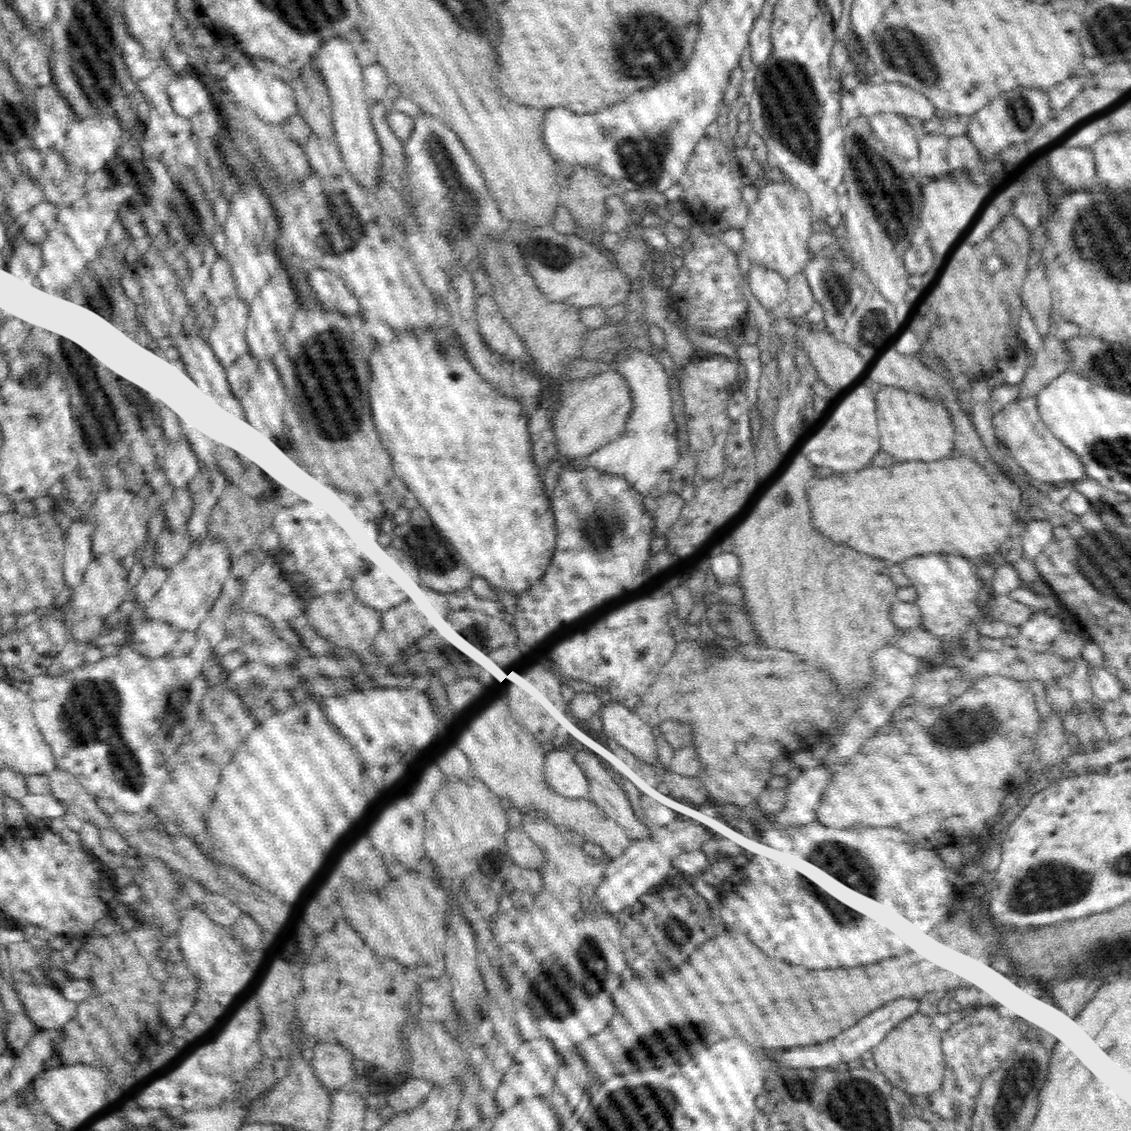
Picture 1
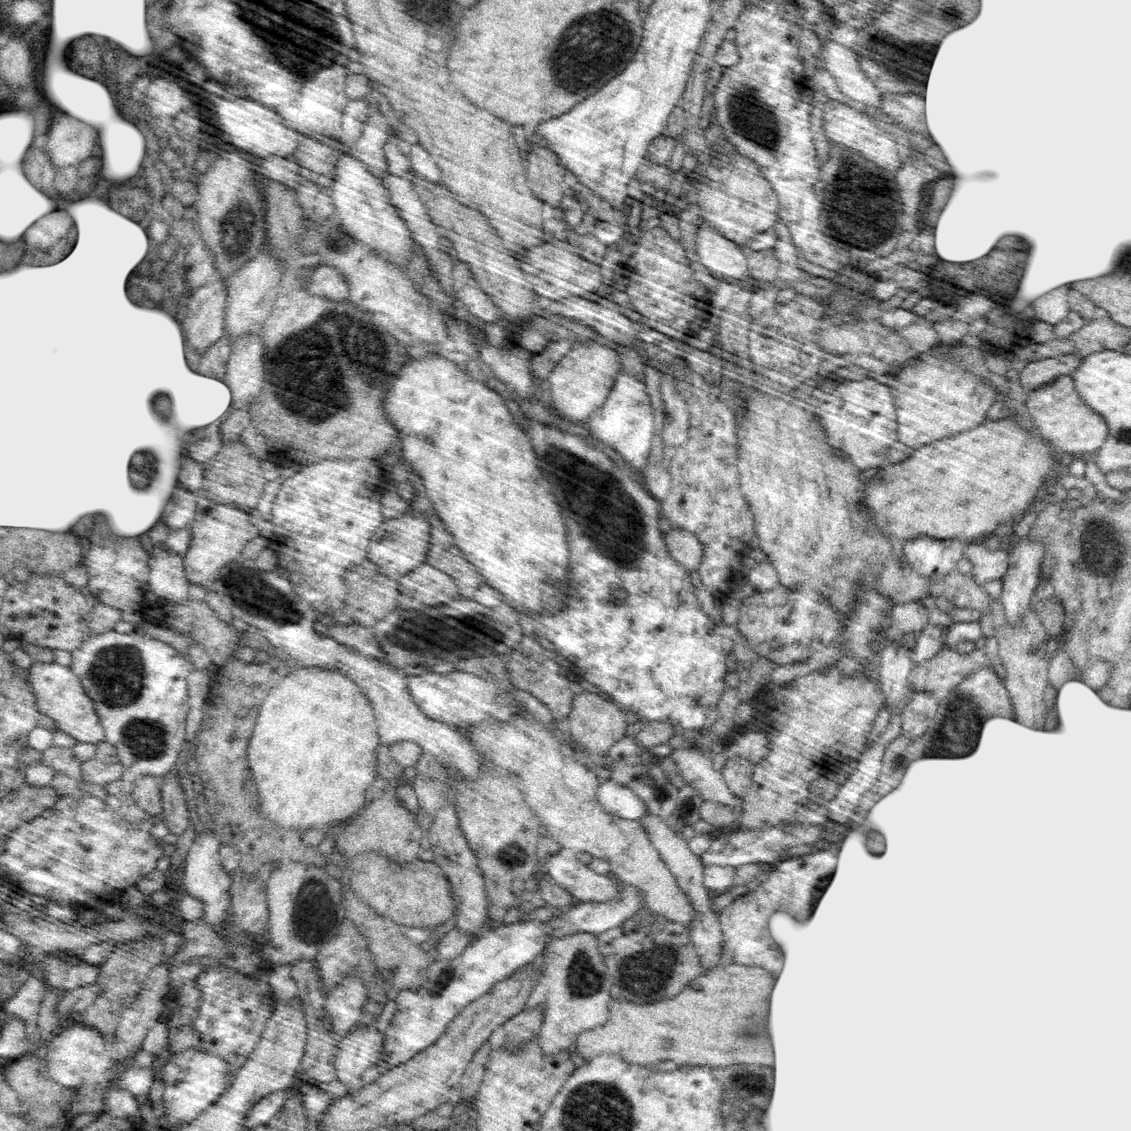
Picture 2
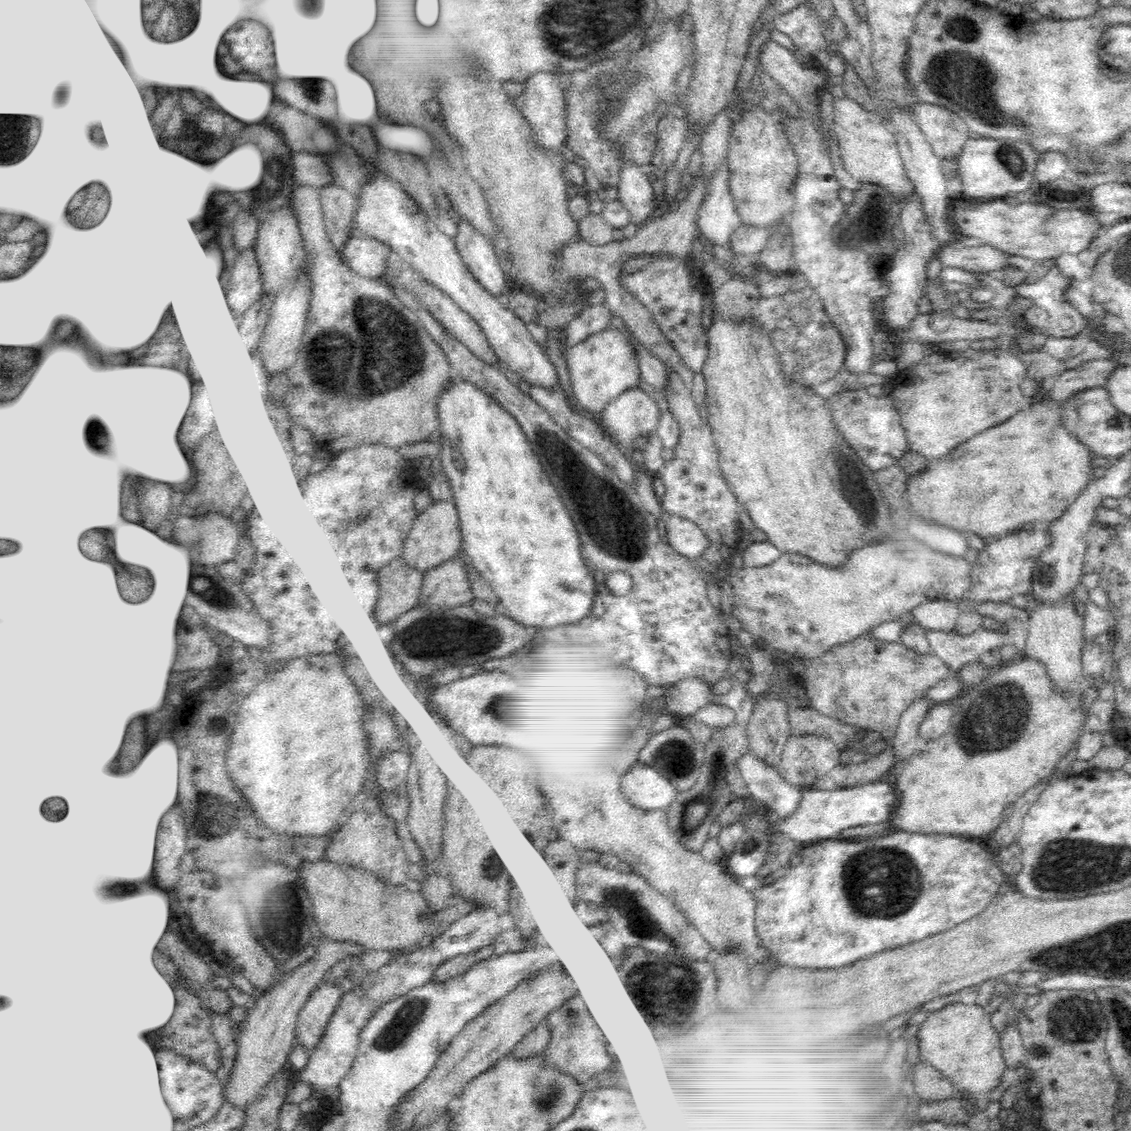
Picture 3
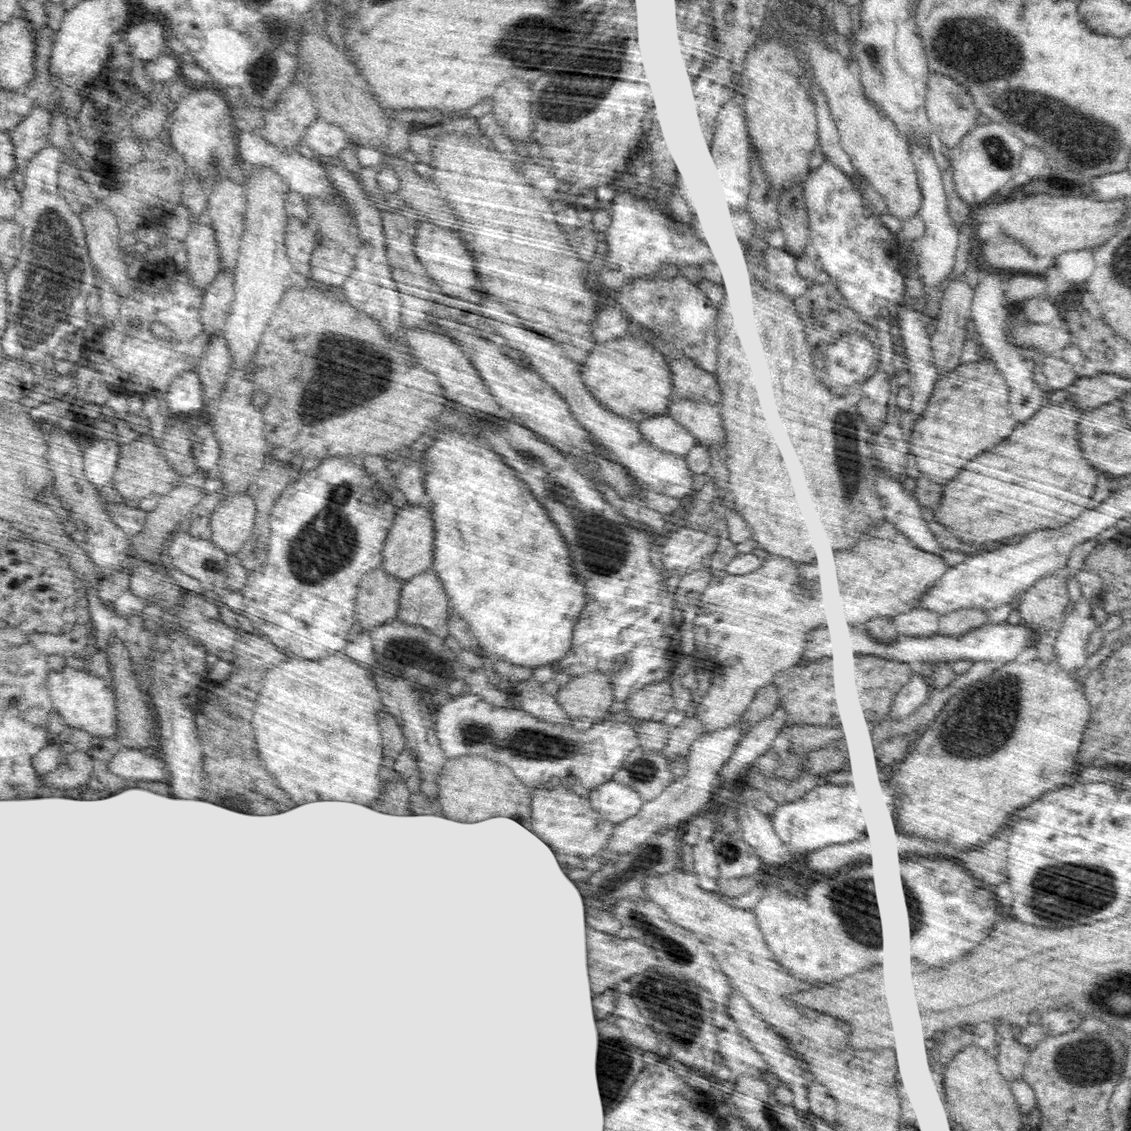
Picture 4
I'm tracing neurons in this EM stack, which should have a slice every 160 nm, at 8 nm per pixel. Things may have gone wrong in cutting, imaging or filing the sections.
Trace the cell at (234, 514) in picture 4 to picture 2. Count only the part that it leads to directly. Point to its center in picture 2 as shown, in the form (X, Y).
(220, 531)

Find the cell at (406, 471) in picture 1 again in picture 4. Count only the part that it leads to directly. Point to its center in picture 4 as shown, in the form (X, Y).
(507, 570)

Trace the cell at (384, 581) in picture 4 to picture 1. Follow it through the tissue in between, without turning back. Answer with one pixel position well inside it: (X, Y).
(338, 615)

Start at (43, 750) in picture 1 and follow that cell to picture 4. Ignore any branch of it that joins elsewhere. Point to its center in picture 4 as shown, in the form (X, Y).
(87, 702)

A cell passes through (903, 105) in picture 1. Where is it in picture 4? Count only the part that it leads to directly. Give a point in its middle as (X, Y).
(951, 107)

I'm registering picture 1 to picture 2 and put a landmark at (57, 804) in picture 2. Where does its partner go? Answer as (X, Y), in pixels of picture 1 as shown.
(25, 834)

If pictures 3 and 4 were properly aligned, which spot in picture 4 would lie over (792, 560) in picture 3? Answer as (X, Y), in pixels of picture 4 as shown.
(770, 581)

